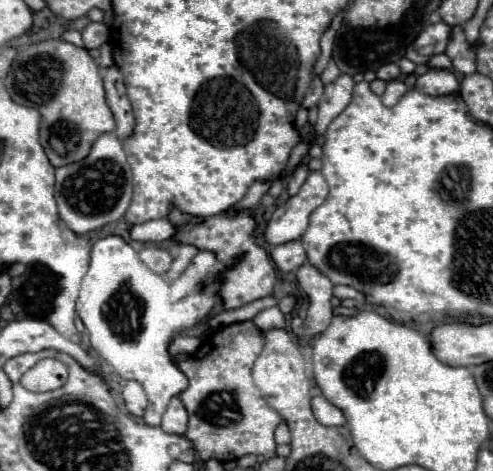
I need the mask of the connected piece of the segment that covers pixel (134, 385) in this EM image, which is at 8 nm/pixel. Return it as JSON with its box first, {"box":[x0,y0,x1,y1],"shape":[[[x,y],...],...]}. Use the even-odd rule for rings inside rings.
{"box":[122,382,148,418],"shape":[[[128,382],[126,388],[124,388],[124,392],[122,392],[122,396],[124,396],[128,412],[132,416],[136,416],[136,418],[142,418],[144,410],[146,410],[146,404],[148,404],[144,388],[138,382]]]}

